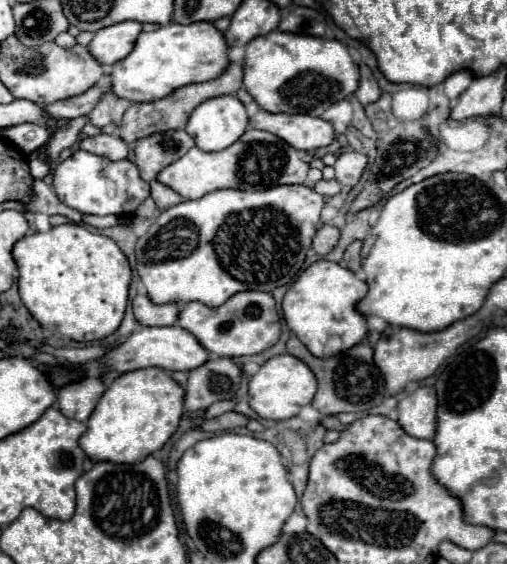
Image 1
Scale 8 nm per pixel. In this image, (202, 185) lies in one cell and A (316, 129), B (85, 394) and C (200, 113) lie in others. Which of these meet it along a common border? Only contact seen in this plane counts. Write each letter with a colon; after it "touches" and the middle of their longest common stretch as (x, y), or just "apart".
A: touches (277, 137)
B: apart
C: touches (224, 147)

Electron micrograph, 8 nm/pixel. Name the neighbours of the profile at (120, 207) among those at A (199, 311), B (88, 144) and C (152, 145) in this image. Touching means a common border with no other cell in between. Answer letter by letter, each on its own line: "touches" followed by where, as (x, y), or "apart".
A: apart
B: touches (103, 156)
C: touches (139, 172)

